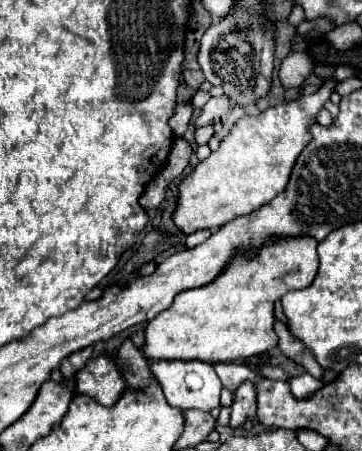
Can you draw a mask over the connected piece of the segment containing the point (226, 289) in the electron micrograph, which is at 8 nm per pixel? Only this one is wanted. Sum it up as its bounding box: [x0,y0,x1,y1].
[143,237,319,363]

